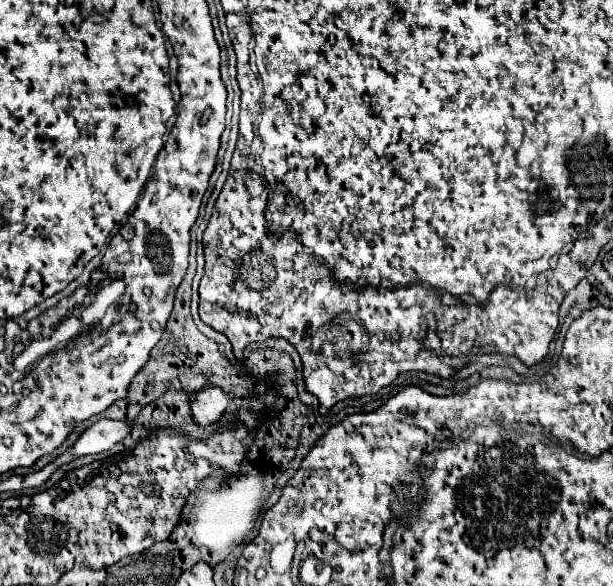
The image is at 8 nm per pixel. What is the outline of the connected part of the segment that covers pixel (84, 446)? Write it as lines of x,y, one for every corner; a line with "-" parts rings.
100,419
96,421
90,429
86,429
80,439
58,459
52,461
52,473
62,467
64,463
74,461
76,457
82,455
94,455
102,451
110,451
116,443
120,443
128,433
132,431
132,423
128,421
110,421
110,419

